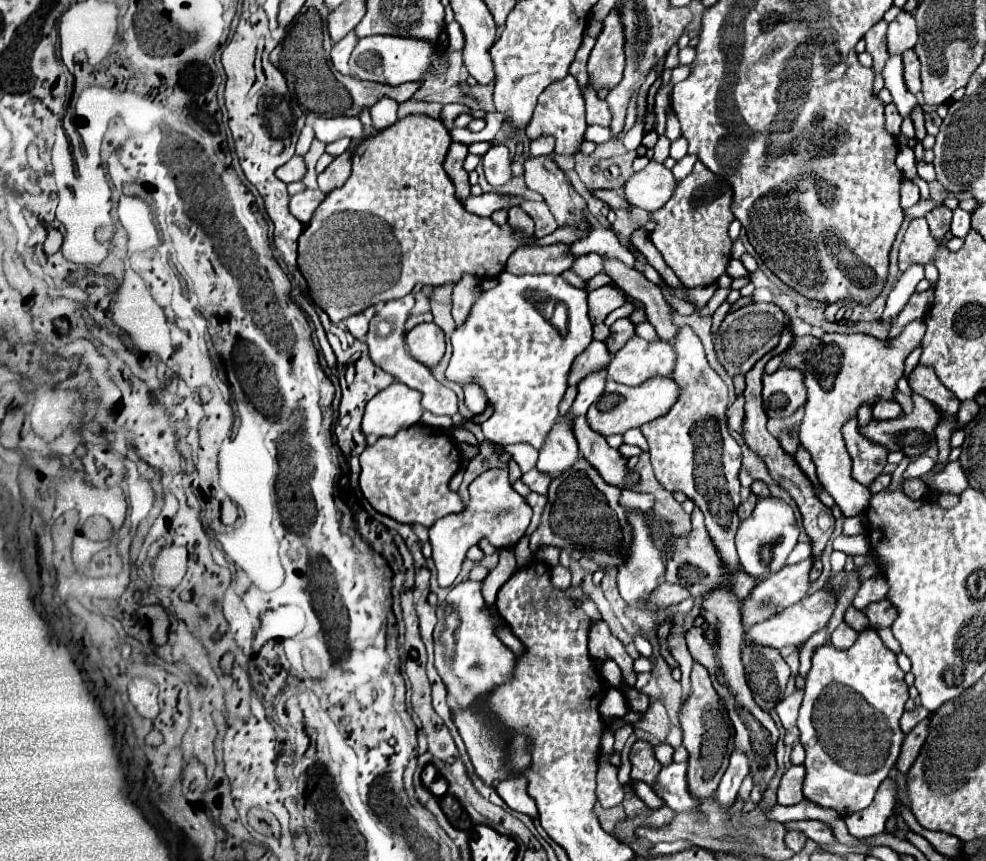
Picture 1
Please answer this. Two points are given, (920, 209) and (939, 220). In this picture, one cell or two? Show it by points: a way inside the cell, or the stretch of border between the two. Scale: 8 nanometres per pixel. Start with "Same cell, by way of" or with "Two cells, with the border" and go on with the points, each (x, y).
Two cells, with the border (925, 218), (925, 216), (927, 216), (929, 212), (943, 205)

